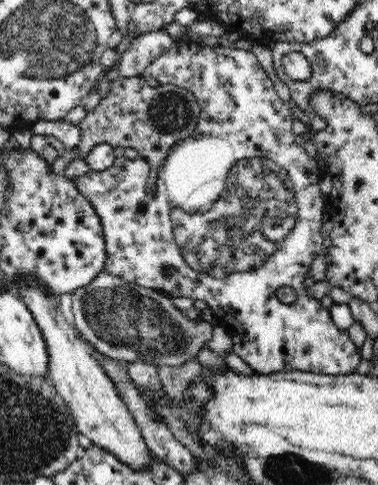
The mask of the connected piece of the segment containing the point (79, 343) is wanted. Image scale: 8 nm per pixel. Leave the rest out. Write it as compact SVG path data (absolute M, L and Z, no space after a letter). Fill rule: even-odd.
M19 285L19 289L21 291L16 294L27 305L36 324L43 331L45 343L48 344L49 349L48 375L57 394L64 400L65 406L68 407L70 414L72 414L77 431L86 435L92 443L104 447L104 450L112 451L112 454L118 456L118 459L128 463L128 466L134 468L148 467L148 463L153 460L152 452L147 447L147 443L144 441L134 417L130 414L123 399L118 395L114 382L106 375L104 368L96 360L91 345L82 338L82 335L75 327L72 327L66 321L59 301L48 298L44 291L32 288L32 285Z

